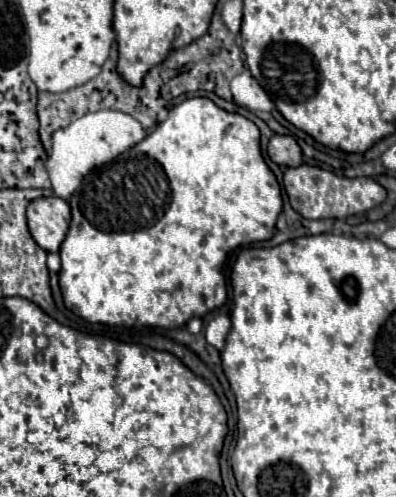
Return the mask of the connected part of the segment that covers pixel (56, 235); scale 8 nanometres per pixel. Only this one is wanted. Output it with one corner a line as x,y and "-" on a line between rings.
40,197
28,205
28,227
34,241
48,253
58,253
70,225
70,205
60,197

